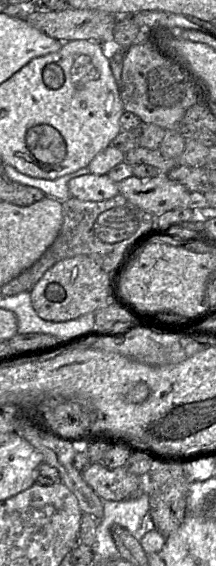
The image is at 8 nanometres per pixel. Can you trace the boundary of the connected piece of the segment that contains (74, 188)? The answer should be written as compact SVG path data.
M86 174L73 178L68 183L68 188L72 197L82 201L100 202L119 194L117 183L107 174Z

